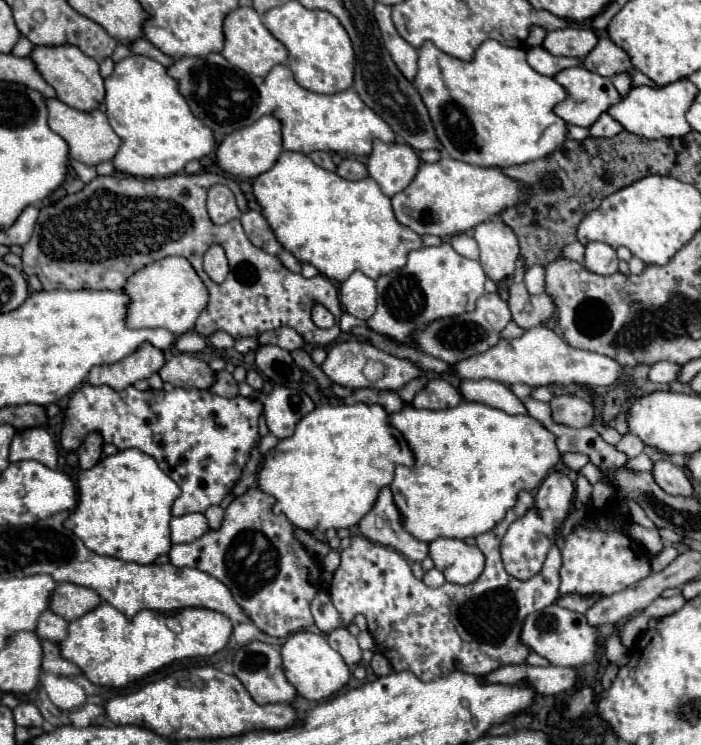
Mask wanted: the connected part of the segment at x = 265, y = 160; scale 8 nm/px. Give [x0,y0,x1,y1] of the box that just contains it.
[216,115,282,179]

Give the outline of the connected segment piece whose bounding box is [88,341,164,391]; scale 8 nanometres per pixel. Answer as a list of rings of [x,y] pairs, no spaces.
[[[146,341],[132,355],[124,357],[118,363],[92,367],[88,373],[88,381],[92,385],[110,385],[116,391],[122,391],[124,387],[140,379],[148,379],[162,365],[164,365],[164,351]]]

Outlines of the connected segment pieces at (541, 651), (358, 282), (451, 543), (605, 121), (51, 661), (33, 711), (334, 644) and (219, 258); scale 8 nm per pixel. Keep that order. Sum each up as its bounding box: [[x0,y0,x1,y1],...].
[[520,605,598,667],[340,271,376,321],[428,537,484,585],[590,113,622,137],[42,641,80,677],[12,703,44,727],[326,627,362,667],[204,245,228,283]]

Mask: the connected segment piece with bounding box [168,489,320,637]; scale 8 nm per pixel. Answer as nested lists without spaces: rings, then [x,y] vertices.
[[[248,489],[228,505],[218,529],[206,531],[192,543],[172,545],[168,555],[176,567],[196,567],[222,581],[260,631],[288,637],[314,623],[310,601],[318,591],[320,565],[294,539],[288,519],[272,513],[272,503],[274,499],[260,489]]]

